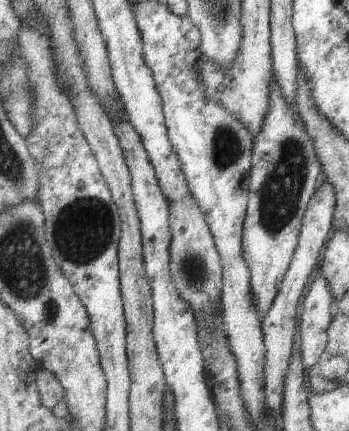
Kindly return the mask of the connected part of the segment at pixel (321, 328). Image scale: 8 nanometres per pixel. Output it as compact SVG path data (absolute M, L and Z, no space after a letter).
M317 275L307 287L307 293L301 301L301 315L297 319L301 345L299 359L304 370L317 363L322 351L325 351L332 299L327 281L322 275Z

